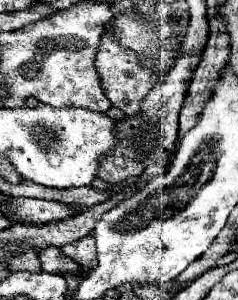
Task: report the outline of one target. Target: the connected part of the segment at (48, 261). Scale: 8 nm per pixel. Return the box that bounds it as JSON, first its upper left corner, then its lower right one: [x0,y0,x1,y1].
[40,247,84,277]

